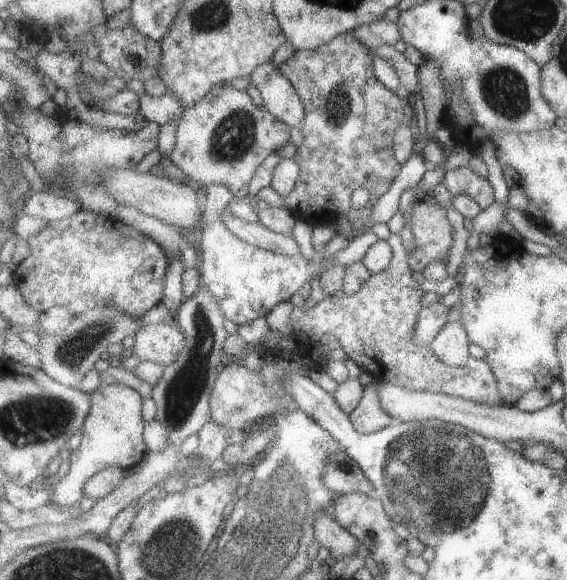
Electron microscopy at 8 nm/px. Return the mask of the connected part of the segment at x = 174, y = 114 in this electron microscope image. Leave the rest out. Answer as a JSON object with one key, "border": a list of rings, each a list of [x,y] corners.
{"border":[[[143,93],[139,96],[138,101],[138,113],[146,120],[161,125],[179,122],[185,111],[180,99],[167,93],[155,98]]]}

